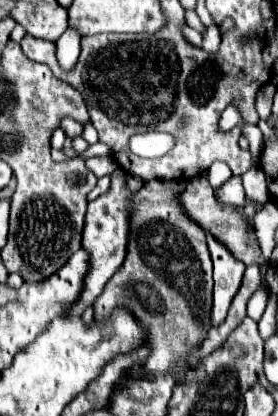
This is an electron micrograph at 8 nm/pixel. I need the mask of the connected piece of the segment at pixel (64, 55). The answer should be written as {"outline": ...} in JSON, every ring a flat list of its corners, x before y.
{"outline":[[73,28,65,30,65,34,57,40,57,60,63,70,71,70,77,64,79,40,81,40,81,36]]}

